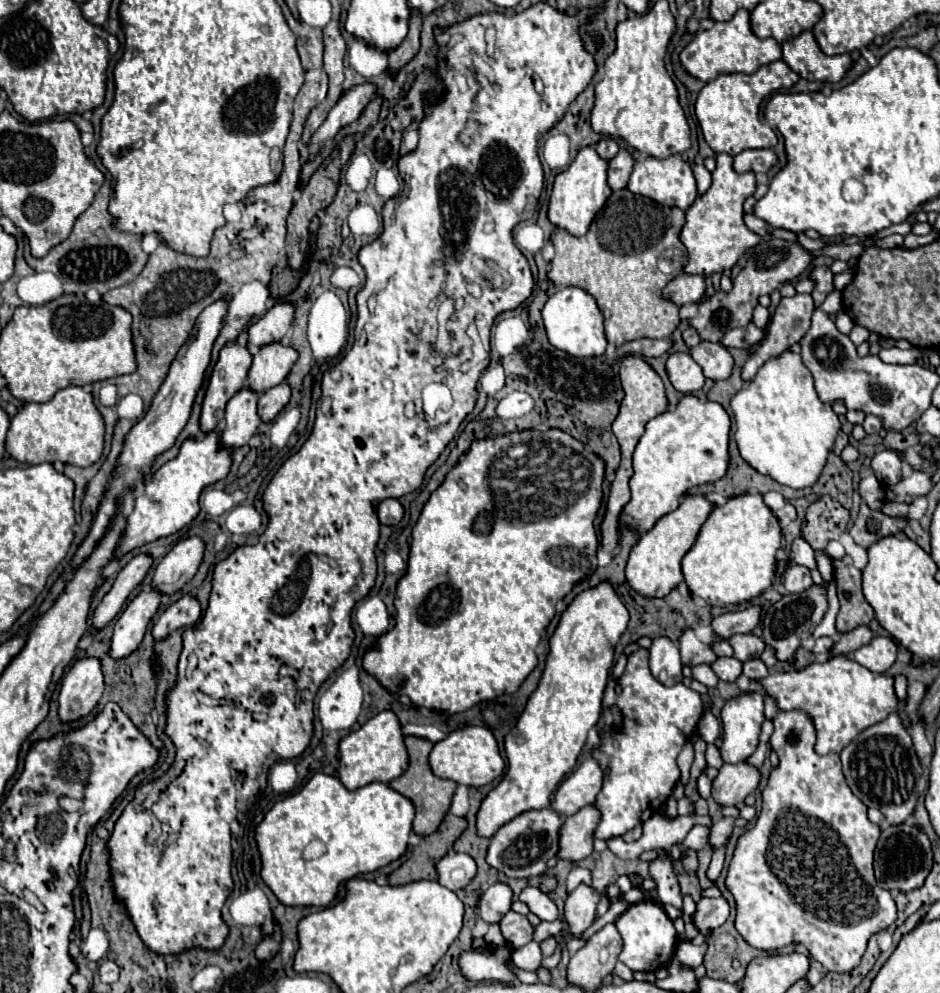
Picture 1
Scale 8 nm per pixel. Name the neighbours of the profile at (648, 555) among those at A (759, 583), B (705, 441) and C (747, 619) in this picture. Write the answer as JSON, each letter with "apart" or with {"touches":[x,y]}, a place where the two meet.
{"A":{"touches":[693,543]},"B":{"touches":[666,513]},"C":"apart"}

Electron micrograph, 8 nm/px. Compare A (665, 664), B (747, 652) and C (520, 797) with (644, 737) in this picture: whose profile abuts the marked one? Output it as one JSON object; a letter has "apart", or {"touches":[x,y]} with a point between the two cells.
{"A":{"touches":[655,678]},"B":"apart","C":{"touches":[604,692]}}

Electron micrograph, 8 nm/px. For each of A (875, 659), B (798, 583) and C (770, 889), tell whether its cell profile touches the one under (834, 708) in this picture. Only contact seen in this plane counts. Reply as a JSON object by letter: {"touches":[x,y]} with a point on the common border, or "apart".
{"A":{"touches":[866,667]},"B":"apart","C":{"touches":[815,730]}}

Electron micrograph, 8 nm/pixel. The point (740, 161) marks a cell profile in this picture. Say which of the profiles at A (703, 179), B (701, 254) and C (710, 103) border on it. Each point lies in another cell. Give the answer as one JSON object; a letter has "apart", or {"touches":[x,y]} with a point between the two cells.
{"A":"apart","B":{"touches":[742,171]},"C":{"touches":[752,148]}}

